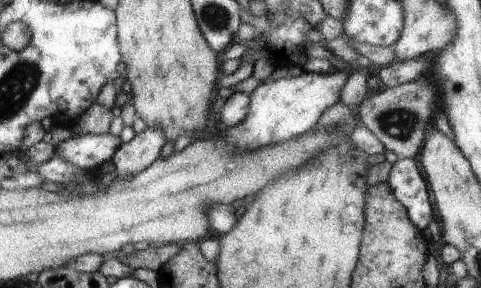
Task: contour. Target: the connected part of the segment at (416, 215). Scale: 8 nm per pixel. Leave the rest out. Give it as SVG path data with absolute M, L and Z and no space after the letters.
M398 159L391 165L387 183L391 185L400 204L407 209L408 216L420 229L430 226L434 216L434 206L430 202L430 192L418 164L414 159Z

